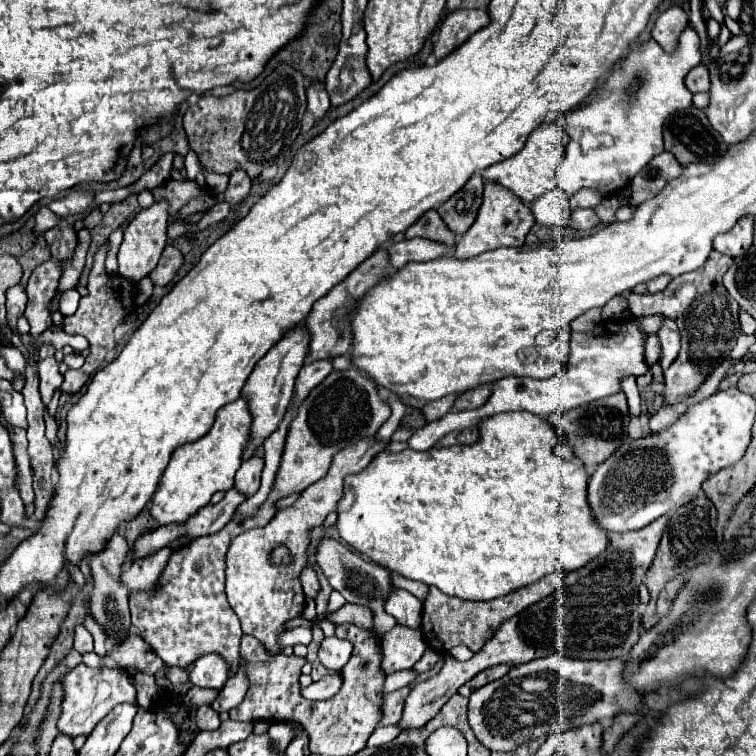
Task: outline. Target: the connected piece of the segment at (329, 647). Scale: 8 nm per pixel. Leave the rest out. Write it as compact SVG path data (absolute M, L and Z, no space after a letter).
M336 636L324 638L318 648L320 662L330 670L340 670L352 654L352 644L348 640L340 640Z

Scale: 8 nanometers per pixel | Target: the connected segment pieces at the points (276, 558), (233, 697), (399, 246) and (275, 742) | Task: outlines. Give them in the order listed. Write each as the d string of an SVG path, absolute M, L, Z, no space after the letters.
M280 545L276 547L272 553L270 561L273 564L281 565L281 564L287 564L291 560L291 556L289 554L288 549L284 545Z
M240 664L234 678L228 678L228 682L220 690L218 698L212 702L212 708L216 712L228 712L242 702L246 692L248 692L248 676L246 676L246 670Z
M412 238L412 240L402 240L396 244L390 244L390 264L394 270L400 270L408 262L428 262L434 258L450 256L450 246L438 244L426 238Z
M284 722L272 724L270 730L268 730L268 736L272 740L272 750L276 750L276 752L284 752L288 742L290 742L290 738L294 738L294 734L290 732L290 728Z

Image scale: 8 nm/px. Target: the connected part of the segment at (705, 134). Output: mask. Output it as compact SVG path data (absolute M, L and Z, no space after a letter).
M690 106L666 118L664 148L686 166L690 162L714 162L726 152L728 144L710 126L706 112Z

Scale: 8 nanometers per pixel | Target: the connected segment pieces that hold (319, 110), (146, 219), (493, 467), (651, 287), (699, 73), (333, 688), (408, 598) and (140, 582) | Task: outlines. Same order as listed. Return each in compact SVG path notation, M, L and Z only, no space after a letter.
M324 82L310 84L308 86L308 110L314 114L316 120L320 120L328 108L330 108L330 98L328 98L328 92L324 88Z
M166 200L154 202L150 208L140 210L132 218L132 222L124 228L124 242L120 244L120 250L118 250L118 274L120 276L138 282L140 278L144 278L152 272L152 268L158 264L158 258L160 258L164 244L168 240L166 226L168 226L168 204L166 204Z
M504 412L496 414L480 424L480 436L472 446L452 446L448 448L430 448L426 452L416 452L408 448L402 452L382 452L378 454L368 468L364 468L360 474L348 476L344 484L344 498L338 504L338 532L340 538L350 544L354 550L370 556L370 560L390 568L392 572L398 572L410 580L418 580L424 584L432 584L438 590L442 590L448 596L462 598L462 600L494 600L500 596L506 596L508 592L514 592L516 588L528 586L538 582L540 578L554 574L558 570L572 572L582 566L586 566L594 556L600 556L608 546L608 534L606 530L598 528L598 522L594 520L594 514L590 512L590 506L586 502L588 494L588 474L582 464L566 462L554 454L554 448L560 444L560 436L550 428L550 422L532 416L530 412Z
M662 276L662 278L656 278L656 280L652 280L652 282L646 282L646 284L638 284L632 292L634 294L656 294L656 292L660 292L660 290L664 290L666 286L668 286L668 282L670 282L670 276Z
M698 64L696 68L692 68L692 72L686 76L686 86L690 88L692 94L696 94L696 92L708 92L710 90L708 68L704 64Z
M328 674L320 678L318 682L312 682L306 690L302 690L302 696L308 700L328 700L332 698L342 686L342 674Z
M394 588L390 594L390 600L386 602L386 612L396 618L396 622L408 626L408 628L420 628L420 616L422 616L422 602L412 596L406 590Z
M162 548L158 550L154 556L148 558L140 558L134 560L132 566L128 570L122 572L120 582L126 584L128 590L142 590L142 588L150 588L152 580L158 580L158 572L162 572L162 568L166 566L166 558L170 558L172 548Z

